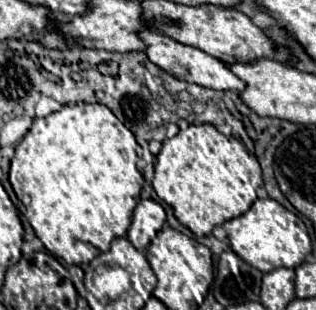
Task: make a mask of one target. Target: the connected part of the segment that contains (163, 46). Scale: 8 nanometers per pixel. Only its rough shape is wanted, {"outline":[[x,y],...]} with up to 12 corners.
{"outline":[[139,31],[151,63],[207,89],[241,91],[219,59]]}

